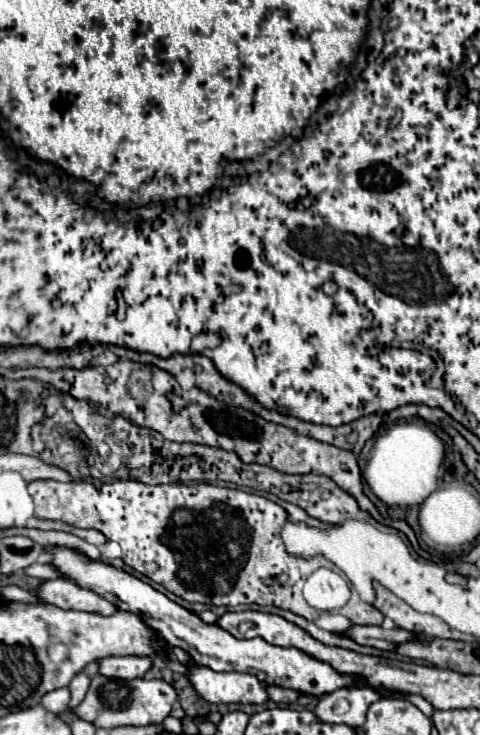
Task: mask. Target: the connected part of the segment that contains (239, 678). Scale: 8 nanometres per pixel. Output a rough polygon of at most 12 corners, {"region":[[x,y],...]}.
{"region":[[191,668],[207,702],[267,704],[257,676]]}

